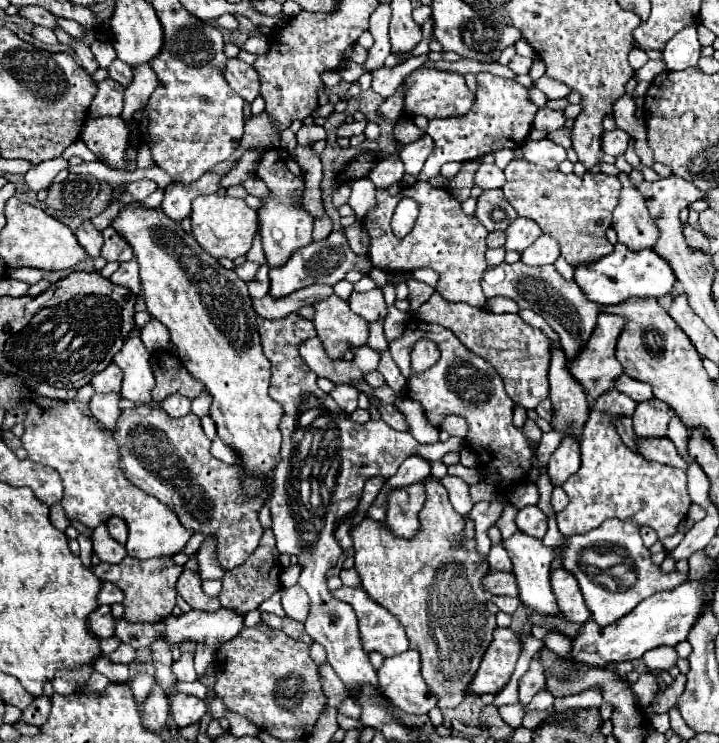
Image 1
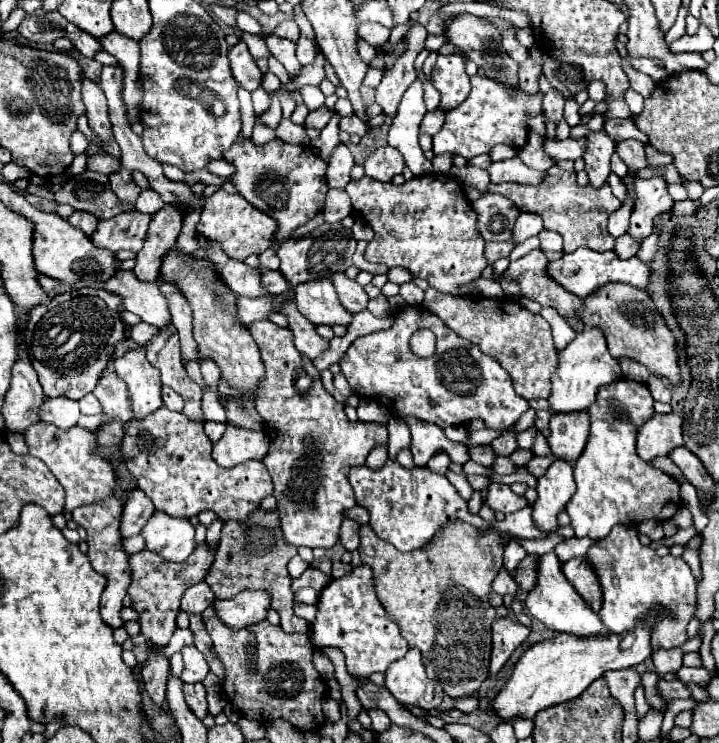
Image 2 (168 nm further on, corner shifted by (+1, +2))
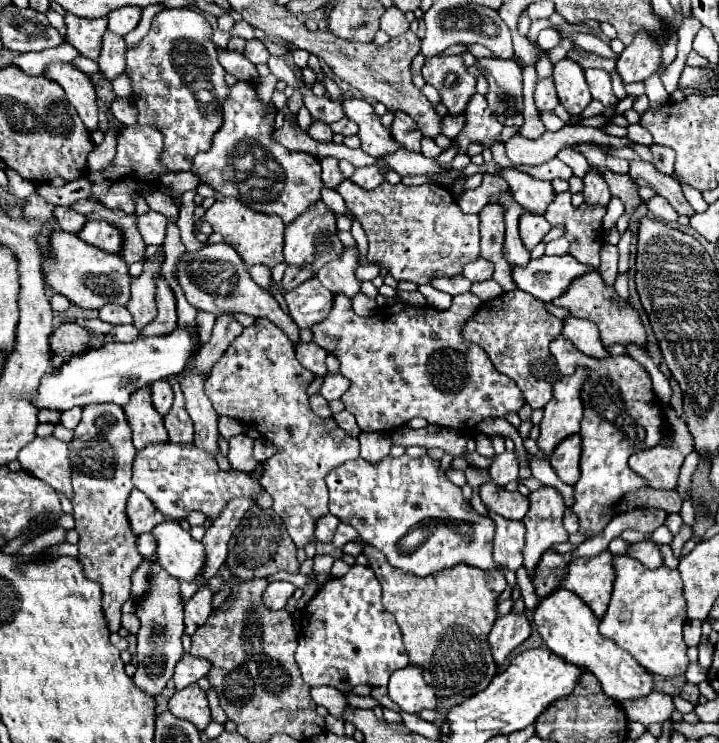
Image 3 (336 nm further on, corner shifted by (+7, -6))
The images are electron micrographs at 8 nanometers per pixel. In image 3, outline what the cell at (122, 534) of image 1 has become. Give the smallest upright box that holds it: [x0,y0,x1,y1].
[128,491,170,535]

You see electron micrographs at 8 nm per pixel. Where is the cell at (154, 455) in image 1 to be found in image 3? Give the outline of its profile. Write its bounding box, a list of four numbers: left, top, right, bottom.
[134,445,262,519]

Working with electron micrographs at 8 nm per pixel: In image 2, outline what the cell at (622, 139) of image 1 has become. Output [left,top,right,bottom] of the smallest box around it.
[616,141,646,169]

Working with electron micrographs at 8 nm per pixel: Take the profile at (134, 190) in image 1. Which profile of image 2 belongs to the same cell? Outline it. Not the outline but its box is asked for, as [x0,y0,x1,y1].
[136,187,162,213]

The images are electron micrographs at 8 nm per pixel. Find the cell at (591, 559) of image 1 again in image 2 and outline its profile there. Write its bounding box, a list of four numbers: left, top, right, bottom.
[586,525,696,649]

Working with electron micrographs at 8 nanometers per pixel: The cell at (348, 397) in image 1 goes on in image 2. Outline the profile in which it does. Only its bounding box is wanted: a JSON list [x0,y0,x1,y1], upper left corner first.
[334,373,352,403]

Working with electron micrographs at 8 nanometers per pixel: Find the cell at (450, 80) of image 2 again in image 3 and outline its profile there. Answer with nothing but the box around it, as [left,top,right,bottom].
[422,55,476,115]

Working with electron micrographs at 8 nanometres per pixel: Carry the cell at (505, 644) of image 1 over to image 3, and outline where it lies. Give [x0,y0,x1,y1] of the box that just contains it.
[488,611,532,665]

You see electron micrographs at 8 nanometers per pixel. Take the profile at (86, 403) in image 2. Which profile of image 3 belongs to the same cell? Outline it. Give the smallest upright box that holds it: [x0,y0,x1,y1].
[60,407,82,429]

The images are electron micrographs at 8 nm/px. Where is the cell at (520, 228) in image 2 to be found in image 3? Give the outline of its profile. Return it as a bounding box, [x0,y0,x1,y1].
[520,213,552,251]

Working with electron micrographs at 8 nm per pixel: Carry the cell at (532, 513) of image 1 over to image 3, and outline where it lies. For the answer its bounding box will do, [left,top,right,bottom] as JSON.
[326,453,516,585]

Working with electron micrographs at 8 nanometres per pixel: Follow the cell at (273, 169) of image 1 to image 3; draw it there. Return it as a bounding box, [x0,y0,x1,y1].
[192,81,322,223]

